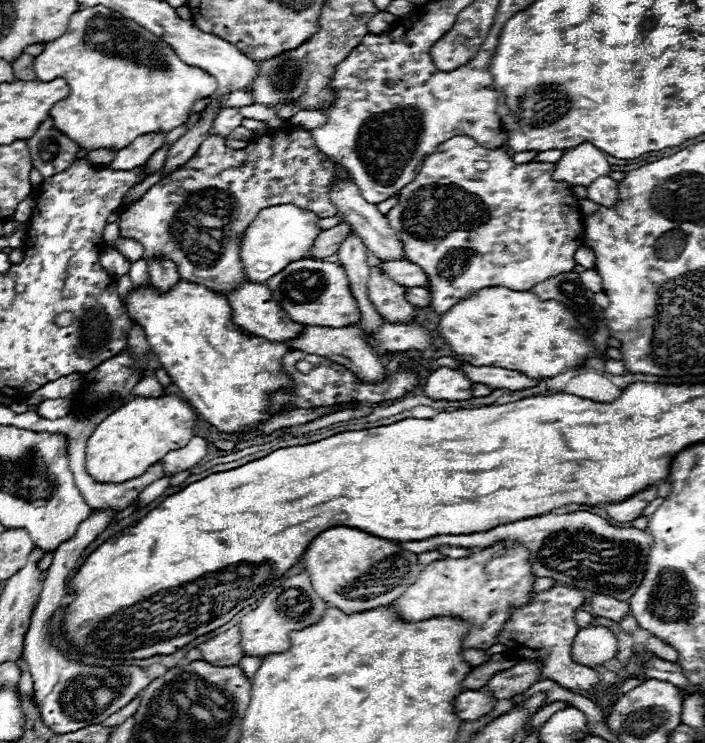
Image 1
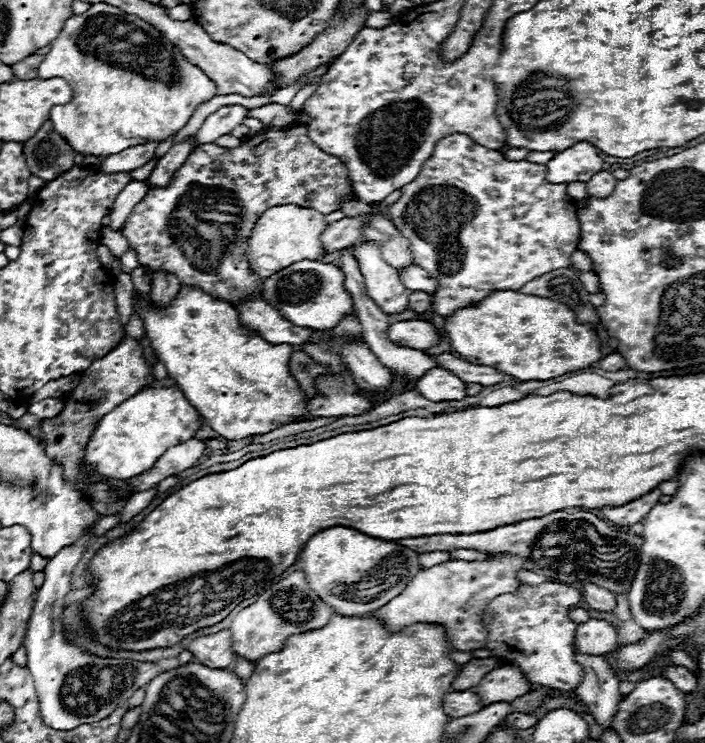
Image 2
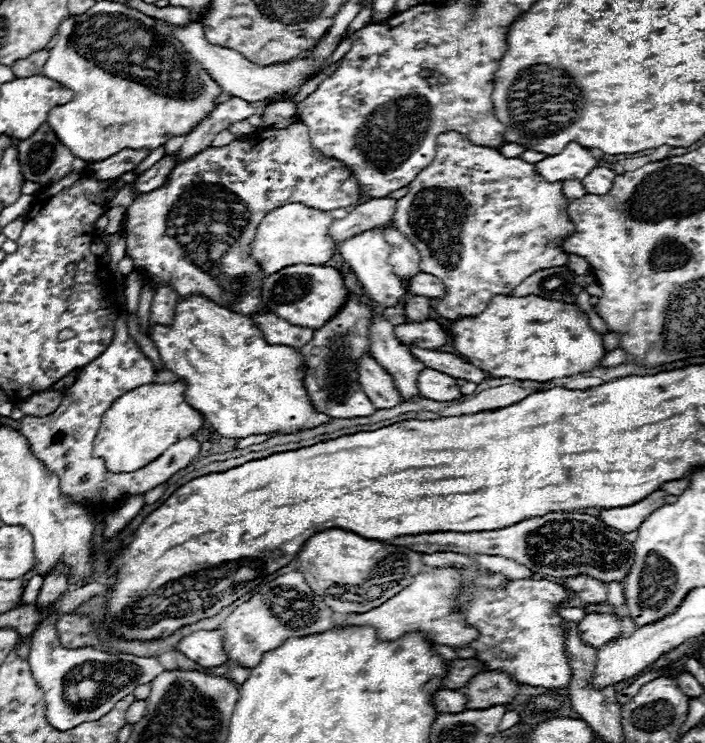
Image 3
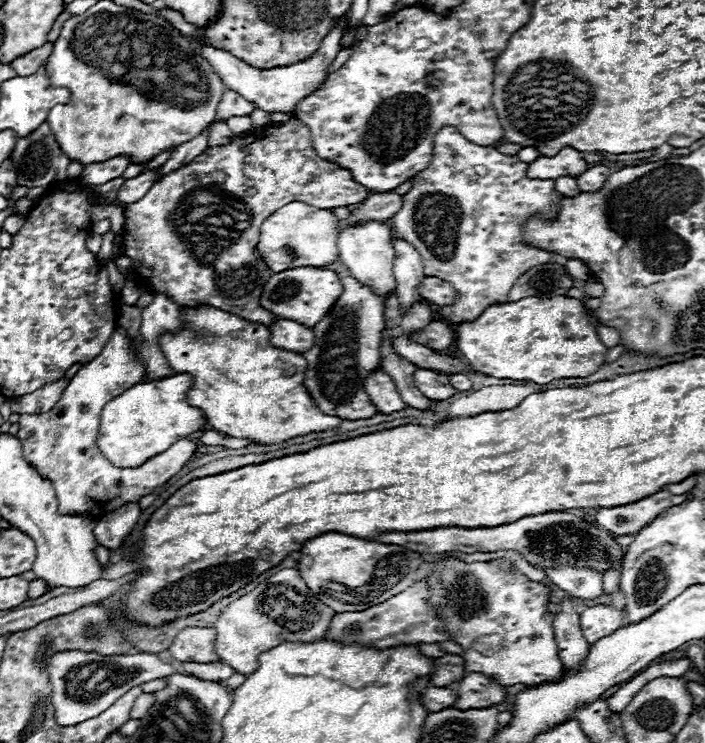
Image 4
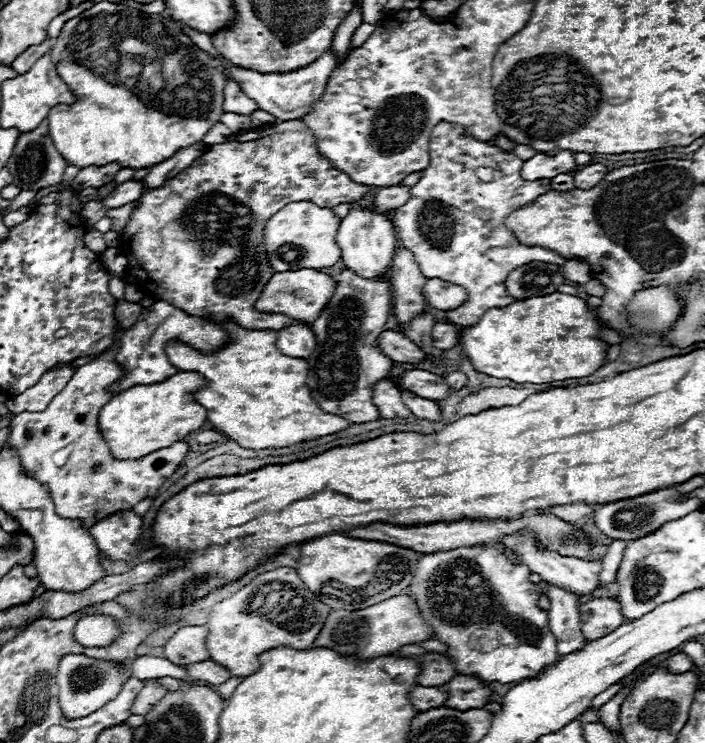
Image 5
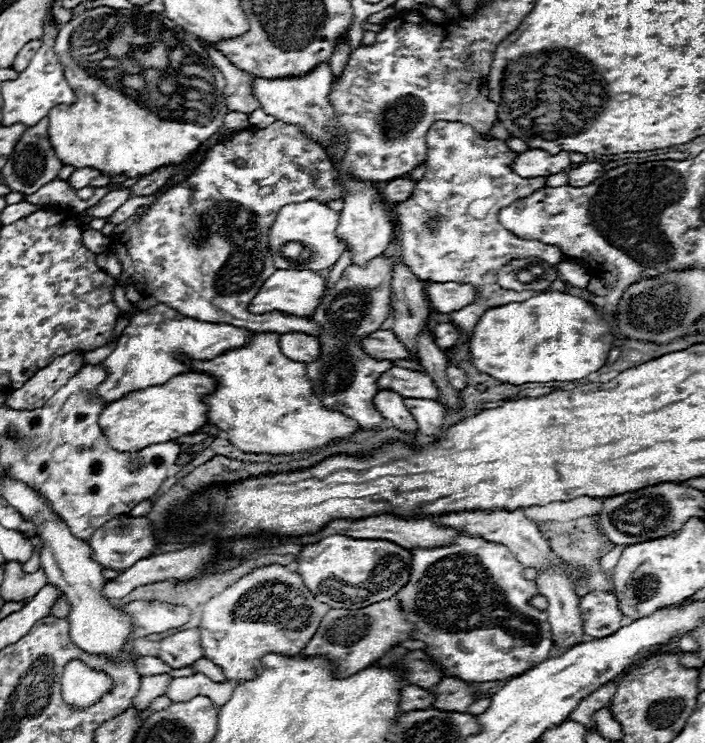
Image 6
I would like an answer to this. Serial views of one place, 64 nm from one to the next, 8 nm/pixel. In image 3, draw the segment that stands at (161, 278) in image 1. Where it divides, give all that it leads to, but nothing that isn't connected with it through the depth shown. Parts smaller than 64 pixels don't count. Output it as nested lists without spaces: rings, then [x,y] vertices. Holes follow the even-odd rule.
[[[158,286],[152,306],[150,306],[150,320],[148,328],[154,328],[156,324],[170,326],[174,322],[174,310],[178,304],[178,296],[170,286]]]

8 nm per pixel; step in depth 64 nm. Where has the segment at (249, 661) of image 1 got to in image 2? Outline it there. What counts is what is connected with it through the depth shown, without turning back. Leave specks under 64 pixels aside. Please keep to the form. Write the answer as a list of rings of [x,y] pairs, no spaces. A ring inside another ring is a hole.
[[[236,658],[234,664],[232,664],[232,670],[236,672],[236,676],[240,676],[240,680],[248,680],[254,672],[254,664],[248,662],[248,660],[242,660],[242,658]]]

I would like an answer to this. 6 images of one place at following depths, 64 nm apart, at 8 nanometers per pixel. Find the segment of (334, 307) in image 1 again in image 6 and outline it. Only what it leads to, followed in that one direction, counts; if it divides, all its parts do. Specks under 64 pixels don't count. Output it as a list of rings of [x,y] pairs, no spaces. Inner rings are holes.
[[[276,270],[262,286],[260,292],[252,298],[248,304],[248,310],[252,314],[264,314],[264,312],[286,312],[296,316],[312,316],[316,312],[316,306],[320,304],[320,298],[324,296],[324,278],[320,278],[312,270]]]

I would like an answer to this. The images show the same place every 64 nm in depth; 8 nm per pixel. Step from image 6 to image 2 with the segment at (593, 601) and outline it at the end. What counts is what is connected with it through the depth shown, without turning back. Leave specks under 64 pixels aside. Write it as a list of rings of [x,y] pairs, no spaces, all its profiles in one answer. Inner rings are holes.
[[[590,618],[576,628],[576,648],[580,652],[604,656],[612,652],[620,644],[618,628],[606,620]]]

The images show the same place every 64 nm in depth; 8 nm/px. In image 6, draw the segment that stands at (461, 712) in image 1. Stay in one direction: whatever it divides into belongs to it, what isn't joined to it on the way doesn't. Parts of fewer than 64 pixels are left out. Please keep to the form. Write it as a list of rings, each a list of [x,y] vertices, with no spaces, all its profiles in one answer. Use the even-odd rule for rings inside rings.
[[[404,686],[400,690],[400,708],[404,712],[416,710],[416,708],[428,708],[432,704],[432,700],[434,700],[434,696],[420,686]]]

